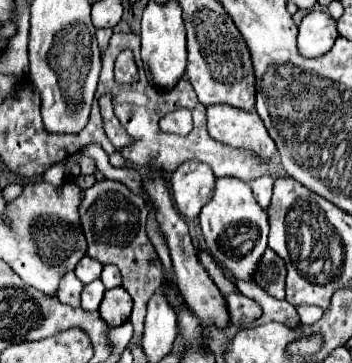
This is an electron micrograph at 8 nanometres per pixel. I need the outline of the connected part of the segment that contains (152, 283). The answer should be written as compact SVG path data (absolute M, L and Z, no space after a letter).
M100 181L94 183L92 189L84 191L84 201L80 207L80 219L84 227L84 235L88 241L88 255L106 263L114 263L122 273L122 287L130 293L134 301L134 309L130 321L134 325L134 335L142 335L144 317L148 299L156 289L162 287L162 263L156 255L154 245L146 235L146 217L148 209L140 195L118 181Z

